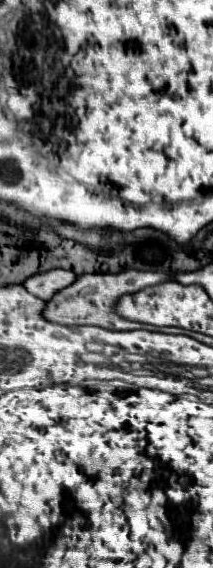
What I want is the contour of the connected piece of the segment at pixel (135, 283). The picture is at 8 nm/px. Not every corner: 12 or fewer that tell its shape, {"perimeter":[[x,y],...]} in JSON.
{"perimeter":[[174,273],[78,275],[44,307],[58,325],[112,331],[146,325],[114,315],[124,293],[170,281]]}

